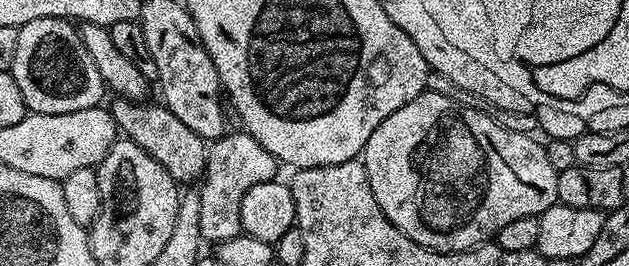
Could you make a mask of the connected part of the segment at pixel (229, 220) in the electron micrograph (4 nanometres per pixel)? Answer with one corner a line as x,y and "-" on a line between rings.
229,131
207,145
208,161
204,167
204,175
198,184
200,194
202,238
209,245
215,246
230,238
241,235
240,203
250,190
250,186
258,186
262,182
277,179
278,162
262,142
258,142
248,132

